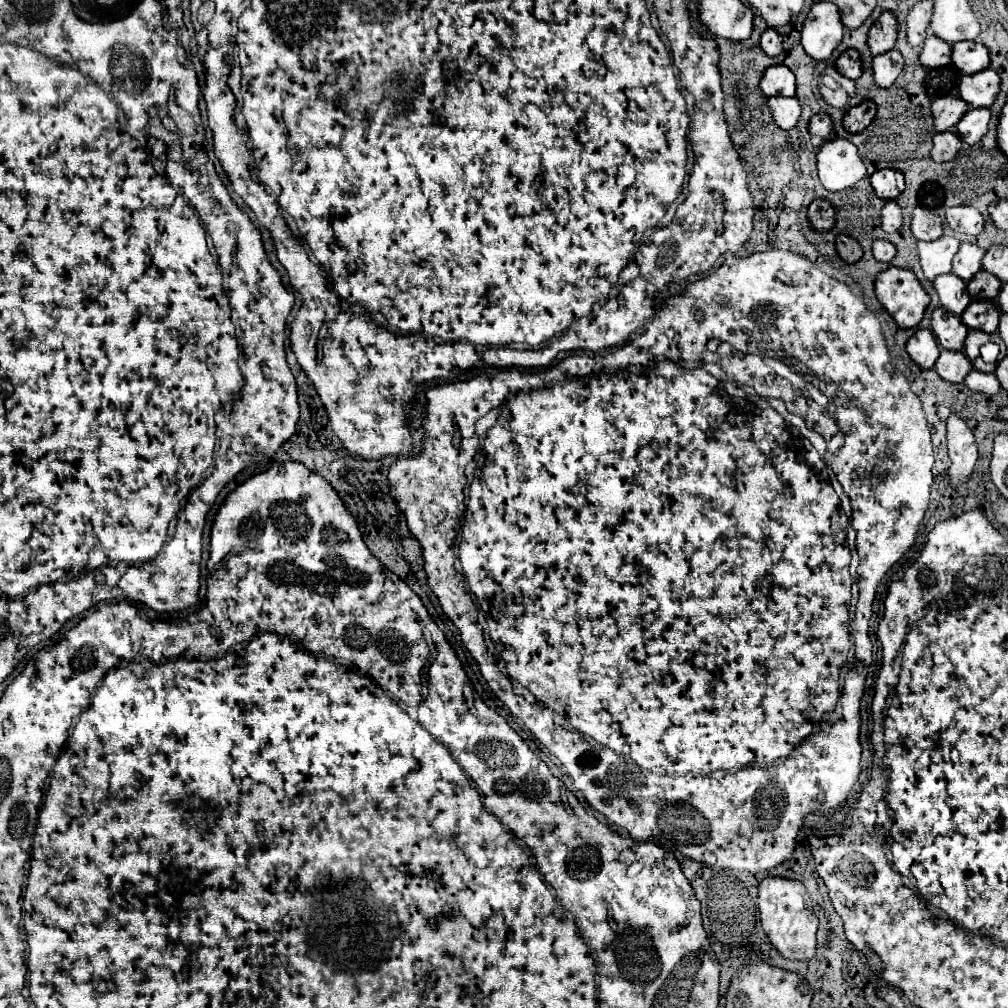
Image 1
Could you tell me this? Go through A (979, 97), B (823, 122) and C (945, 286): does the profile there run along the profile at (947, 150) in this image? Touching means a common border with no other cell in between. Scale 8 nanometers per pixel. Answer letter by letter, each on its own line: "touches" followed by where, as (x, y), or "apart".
A: apart
B: apart
C: apart

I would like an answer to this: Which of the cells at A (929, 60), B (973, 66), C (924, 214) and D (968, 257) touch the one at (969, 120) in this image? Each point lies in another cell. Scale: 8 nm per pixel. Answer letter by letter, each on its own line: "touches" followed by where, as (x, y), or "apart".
A: apart
B: apart
C: apart
D: apart

